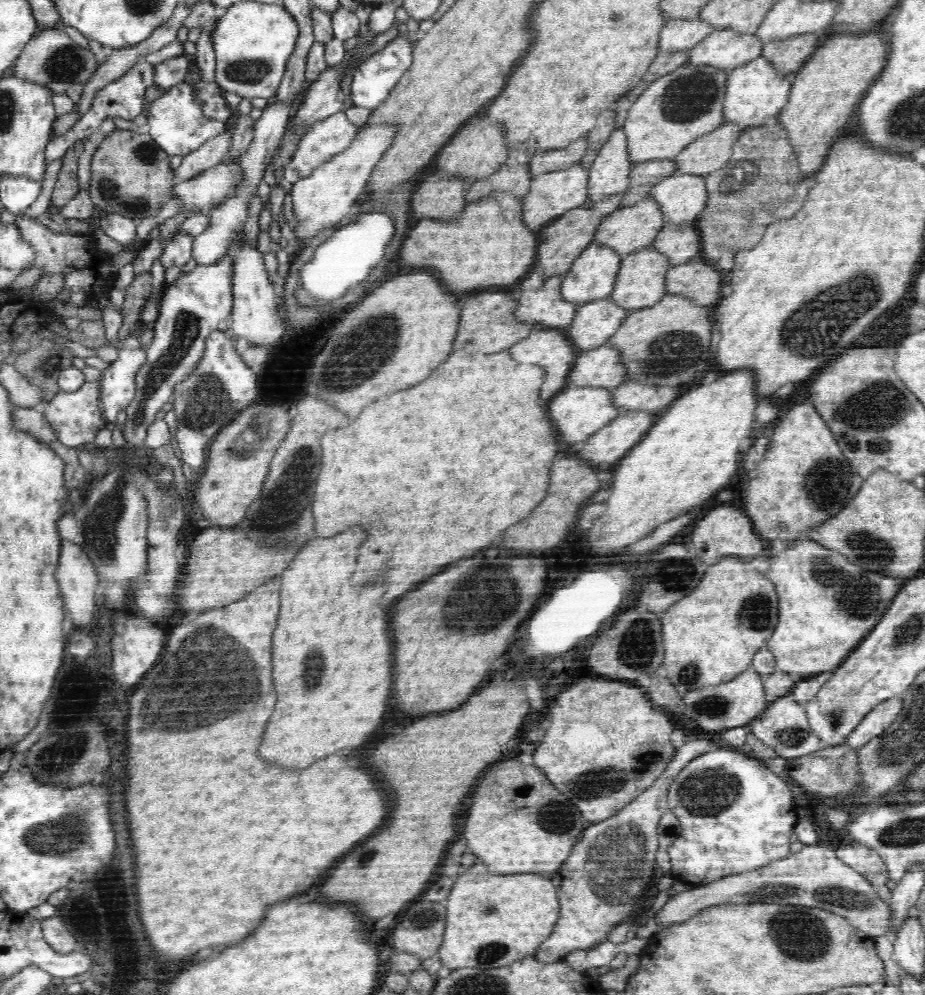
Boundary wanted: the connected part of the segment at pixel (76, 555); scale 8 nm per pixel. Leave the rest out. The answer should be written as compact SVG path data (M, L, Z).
M64 539L62 544L62 554L60 554L60 564L56 570L56 578L60 584L60 592L62 598L66 602L66 610L68 610L68 620L70 624L88 624L94 618L94 608L98 603L98 596L94 594L97 589L99 576L96 576L96 569L89 556L82 550L81 546L72 544L72 541Z

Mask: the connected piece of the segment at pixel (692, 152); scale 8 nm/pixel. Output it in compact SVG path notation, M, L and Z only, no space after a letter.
M724 122L712 132L699 136L675 156L675 172L706 176L722 168L731 159L734 143L743 131L739 124Z

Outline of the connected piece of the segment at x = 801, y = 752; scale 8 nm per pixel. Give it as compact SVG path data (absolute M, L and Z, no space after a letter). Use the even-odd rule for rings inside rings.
M791 695L780 697L769 703L766 710L752 720L747 727L757 739L760 739L766 746L773 748L779 756L787 760L812 754L812 752L822 748L821 740L809 727L804 705L796 702Z

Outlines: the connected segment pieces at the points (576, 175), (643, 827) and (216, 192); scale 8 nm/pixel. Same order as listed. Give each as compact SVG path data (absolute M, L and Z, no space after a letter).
M576 161L567 169L555 169L549 173L536 175L531 182L529 191L523 197L523 221L528 228L542 229L546 224L553 222L556 216L568 212L569 209L580 206L588 197L590 180L589 169Z
M706 740L688 741L680 747L680 750L676 751L676 756L668 763L664 774L661 774L660 778L648 790L644 790L636 800L632 800L614 816L597 823L591 823L589 827L584 829L580 842L576 843L576 848L572 850L572 856L568 858L568 864L564 864L564 868L560 868L560 872L554 874L554 876L560 876L560 882L554 882L554 884L562 886L562 888L556 888L558 898L560 898L559 920L554 927L552 936L549 936L536 951L535 957L538 962L542 964L559 963L564 961L571 951L588 950L604 943L609 931L616 925L630 920L628 916L632 916L633 908L636 908L636 904L640 904L640 900L644 900L644 890L658 876L656 866L656 851L659 847L657 825L661 816L669 810L667 796L670 785L686 763L711 749L717 748L716 744L710 744Z
M227 155L220 164L216 164L214 168L208 168L208 170L204 170L204 172L200 173L197 177L193 179L184 181L184 182L176 182L174 184L174 195L171 198L179 197L184 202L183 211L191 211L195 212L195 214L209 214L212 208L216 208L216 206L220 206L221 202L235 189L237 182L239 181L239 176L241 175L241 168L239 168L239 158L238 160L229 160L229 155Z

